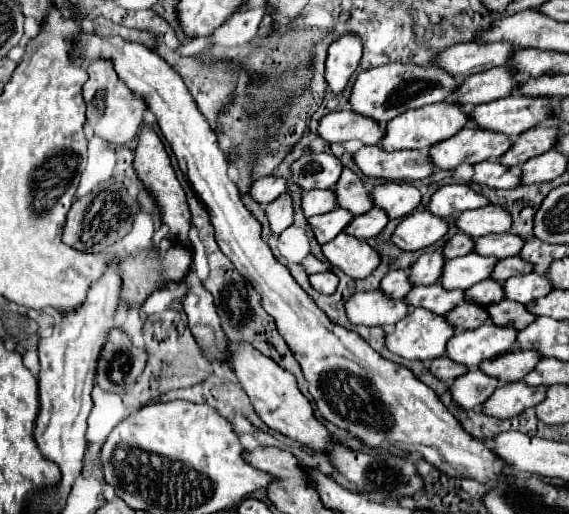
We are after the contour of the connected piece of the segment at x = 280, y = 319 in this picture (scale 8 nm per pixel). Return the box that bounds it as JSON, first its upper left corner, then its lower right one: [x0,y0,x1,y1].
[74,35,506,483]

